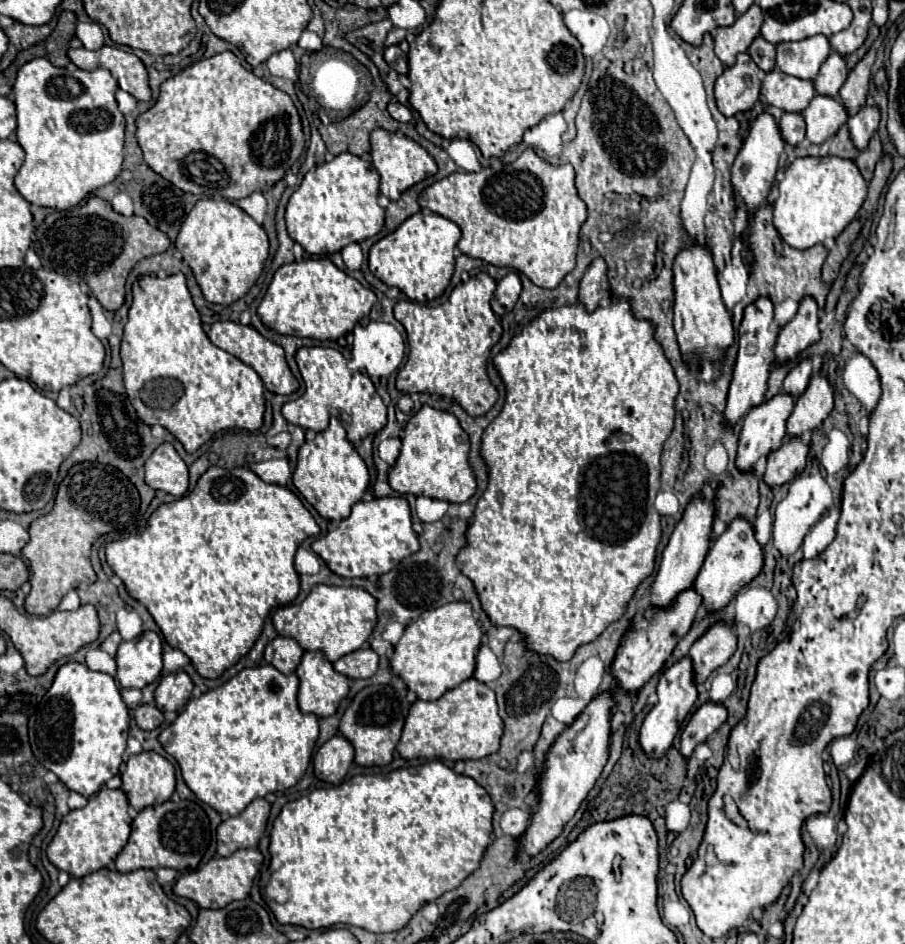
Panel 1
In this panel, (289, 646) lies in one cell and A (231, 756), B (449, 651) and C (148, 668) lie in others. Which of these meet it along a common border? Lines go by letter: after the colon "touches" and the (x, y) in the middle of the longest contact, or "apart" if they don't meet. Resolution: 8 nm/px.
A: touches (278, 670)
B: apart
C: apart

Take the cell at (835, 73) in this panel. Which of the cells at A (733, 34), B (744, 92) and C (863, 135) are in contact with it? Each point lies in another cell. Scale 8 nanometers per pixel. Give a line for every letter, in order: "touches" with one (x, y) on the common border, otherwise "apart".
A: apart
B: apart
C: apart

